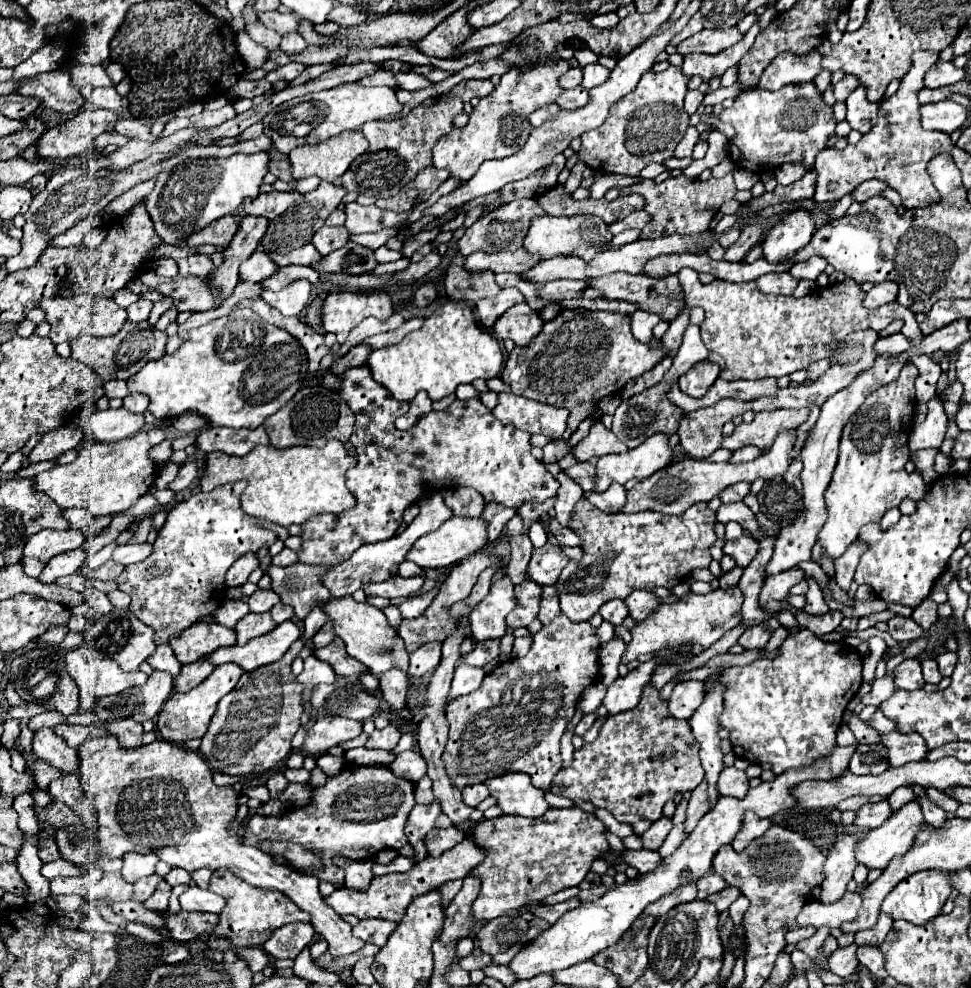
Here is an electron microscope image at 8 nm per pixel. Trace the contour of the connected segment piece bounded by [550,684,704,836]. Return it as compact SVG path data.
M648 684L644 688L642 700L636 708L610 716L600 728L598 738L592 744L584 744L580 750L574 750L574 760L568 768L562 768L560 774L552 780L550 792L564 798L584 798L590 800L596 808L608 810L618 822L632 824L634 832L640 836L648 830L652 822L662 816L662 806L666 800L674 798L678 792L692 792L704 778L704 768L698 758L698 744L686 720L676 720L668 714L668 702L660 700L658 690Z

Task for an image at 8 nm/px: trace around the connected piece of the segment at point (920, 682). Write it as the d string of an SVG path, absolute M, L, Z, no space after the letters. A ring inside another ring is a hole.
M908 658L894 668L894 684L904 690L924 688L924 678L920 672L920 660Z

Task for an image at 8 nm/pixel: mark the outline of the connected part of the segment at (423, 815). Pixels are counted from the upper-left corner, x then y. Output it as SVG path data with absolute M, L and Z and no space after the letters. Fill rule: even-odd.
M434 802L432 806L420 806L418 804L412 808L412 814L408 816L404 834L414 848L414 864L422 862L428 856L428 852L424 848L424 836L434 828L434 820L440 814L442 814L442 810L440 810L438 802Z

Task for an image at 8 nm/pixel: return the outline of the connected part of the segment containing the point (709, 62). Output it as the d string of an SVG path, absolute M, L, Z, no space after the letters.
M756 20L752 24L752 28L744 34L744 38L736 46L732 46L732 48L720 52L720 54L714 54L714 56L708 56L708 54L688 54L688 56L684 56L684 64L682 64L684 74L686 76L700 76L704 82L710 82L716 76L720 78L728 68L736 66L738 60L750 50L758 32L760 32L760 24Z

